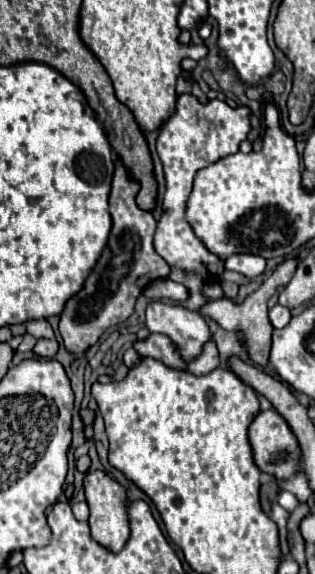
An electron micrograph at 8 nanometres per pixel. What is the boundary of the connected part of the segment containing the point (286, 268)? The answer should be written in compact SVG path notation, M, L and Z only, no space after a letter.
M291 256L287 260L283 260L275 272L261 284L261 288L257 292L253 292L251 296L245 298L243 304L235 304L227 298L221 298L221 300L213 300L213 302L207 302L201 306L201 314L207 316L207 318L213 318L221 328L225 330L237 330L249 350L249 356L251 360L257 364L257 366L267 366L269 364L269 350L271 350L271 336L273 336L273 326L271 326L271 320L269 320L269 314L267 314L267 300L277 292L277 288L283 288L287 286L287 282L291 282L291 274L295 274L295 266L299 264L299 258L297 256Z

